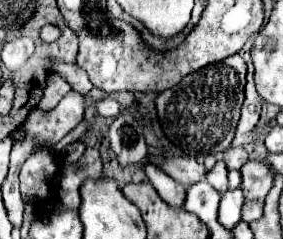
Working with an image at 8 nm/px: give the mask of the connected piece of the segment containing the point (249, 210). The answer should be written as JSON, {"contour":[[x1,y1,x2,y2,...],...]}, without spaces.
{"contour":[[264,200,248,201,242,208,242,220,251,223,255,219,260,219,263,215]]}

